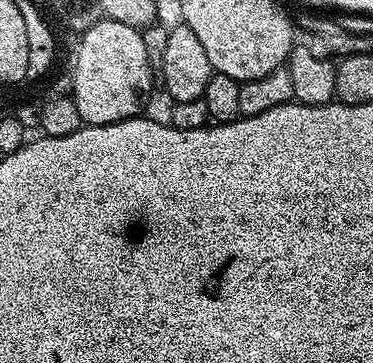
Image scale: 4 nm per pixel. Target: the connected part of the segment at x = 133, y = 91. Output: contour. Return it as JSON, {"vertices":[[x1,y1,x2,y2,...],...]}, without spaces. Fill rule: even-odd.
{"vertices":[[100,19,78,38,73,99,84,123,108,125,140,116,151,93,151,80,151,64,140,30]]}

